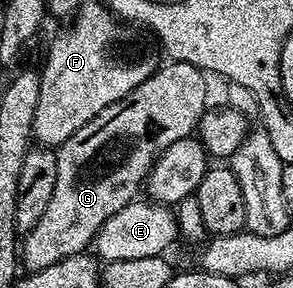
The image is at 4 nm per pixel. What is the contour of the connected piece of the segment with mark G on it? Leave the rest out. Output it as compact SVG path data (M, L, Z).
M169 61L162 64L146 81L139 83L139 87L123 95L123 99L111 103L111 107L103 107L103 111L99 111L91 123L83 123L83 127L79 127L71 139L63 142L56 150L57 178L55 191L51 191L51 203L47 203L47 211L43 211L39 223L24 234L19 245L19 261L26 270L51 267L51 263L59 263L71 255L86 252L94 244L103 223L107 223L115 211L123 211L123 207L138 200L145 178L157 162L158 155L171 147L171 143L179 143L179 139L190 136L205 114L203 77L202 70L191 63Z

